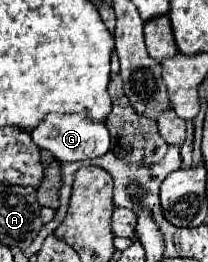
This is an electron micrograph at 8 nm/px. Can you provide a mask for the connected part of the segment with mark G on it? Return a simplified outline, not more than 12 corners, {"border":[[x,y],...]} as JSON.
{"border":[[49,115],[33,141],[59,161],[109,151],[105,123]]}

